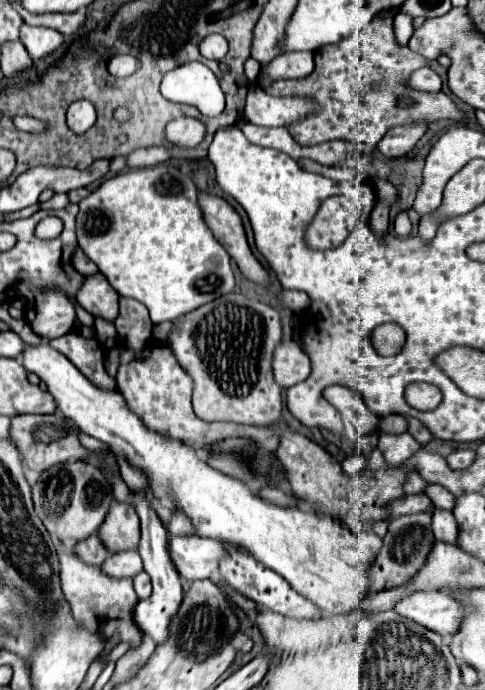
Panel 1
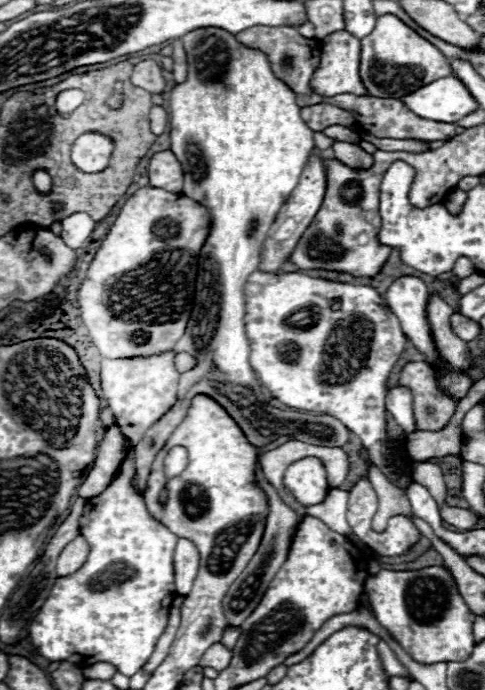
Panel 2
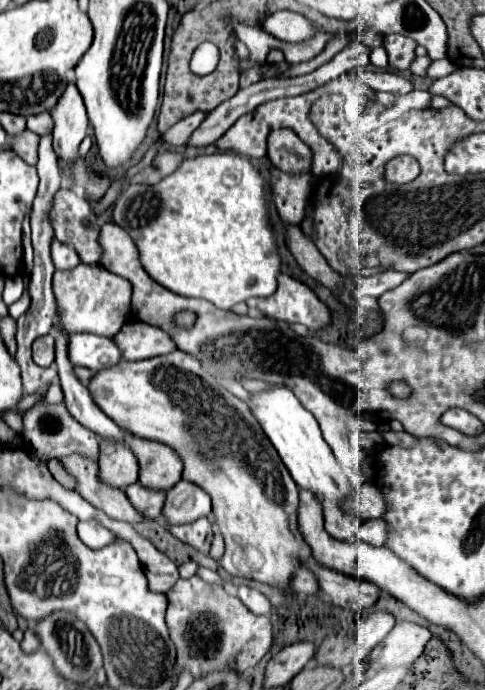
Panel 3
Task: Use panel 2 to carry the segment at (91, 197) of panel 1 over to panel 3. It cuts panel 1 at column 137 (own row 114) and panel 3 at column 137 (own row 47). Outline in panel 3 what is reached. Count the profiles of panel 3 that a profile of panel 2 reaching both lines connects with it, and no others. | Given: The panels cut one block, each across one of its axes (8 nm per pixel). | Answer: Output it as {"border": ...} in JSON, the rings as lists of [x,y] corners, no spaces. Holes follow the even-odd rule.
{"border":[[[214,152],[186,158],[168,178],[154,186],[130,184],[114,208],[114,222],[120,224],[140,248],[144,270],[174,294],[204,298],[222,310],[254,296],[272,296],[278,286],[282,258],[270,222],[268,182],[248,156],[236,152]]]}

